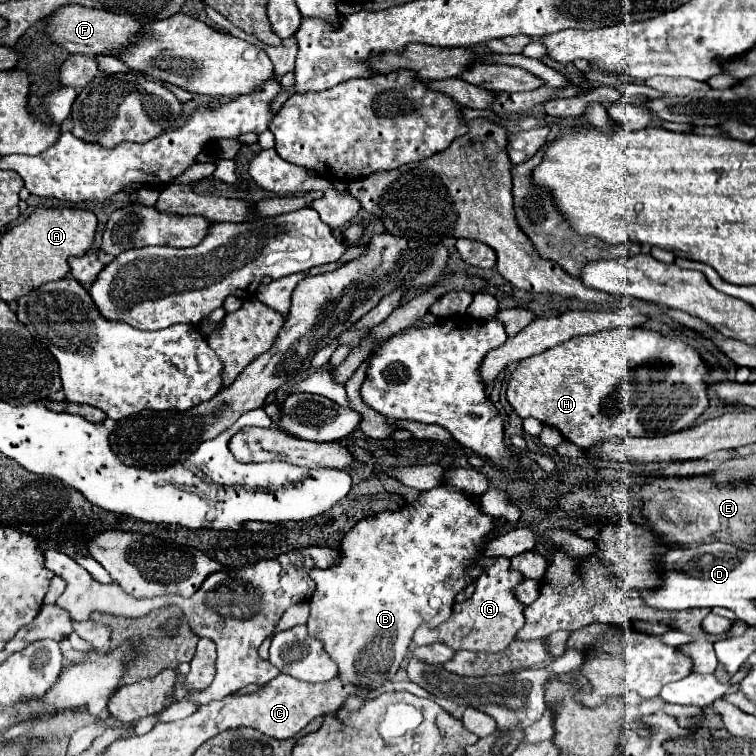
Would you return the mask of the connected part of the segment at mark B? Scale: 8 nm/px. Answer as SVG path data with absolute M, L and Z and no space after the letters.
M440 485L428 491L422 491L418 495L418 499L398 511L382 511L376 513L372 517L366 517L362 521L358 521L342 539L340 543L340 563L332 565L330 569L312 569L310 577L316 581L316 591L312 595L312 599L308 601L310 605L310 617L308 617L308 631L312 637L318 637L324 643L324 651L338 663L338 677L342 681L354 683L354 685L382 685L384 681L394 679L398 667L402 665L404 657L408 655L408 647L412 643L412 635L418 629L420 623L428 623L430 627L440 625L442 621L446 621L452 615L452 605L454 605L454 597L472 581L476 581L478 575L482 575L482 569L478 567L478 559L482 557L482 549L486 547L486 539L488 535L496 529L496 519L486 515L482 511L482 507L478 503L474 503L474 497L470 497L468 493L460 491L458 487L452 485Z

